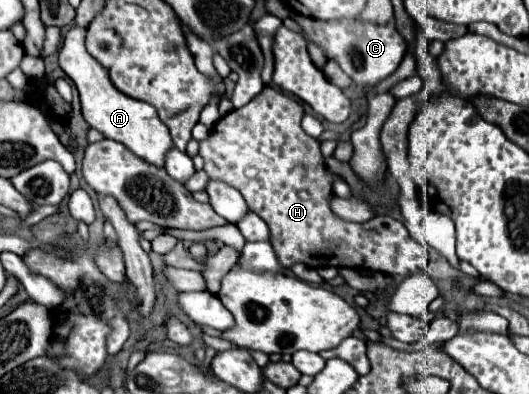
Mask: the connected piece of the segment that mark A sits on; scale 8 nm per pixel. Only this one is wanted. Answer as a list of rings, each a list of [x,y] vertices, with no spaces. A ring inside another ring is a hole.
[[[74,25],[64,35],[64,43],[62,43],[60,55],[58,55],[60,67],[78,87],[84,119],[88,121],[88,125],[92,129],[98,129],[106,139],[120,141],[132,153],[136,153],[140,159],[144,159],[156,167],[164,167],[164,155],[172,147],[168,127],[164,127],[164,123],[160,121],[160,117],[152,105],[132,99],[114,87],[108,71],[86,51],[84,39],[86,39],[86,29]]]

